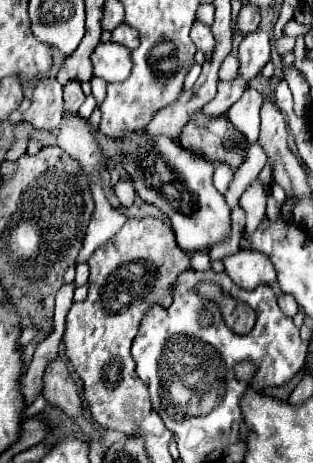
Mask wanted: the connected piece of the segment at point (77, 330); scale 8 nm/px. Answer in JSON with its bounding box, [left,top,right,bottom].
[65,216,191,434]

